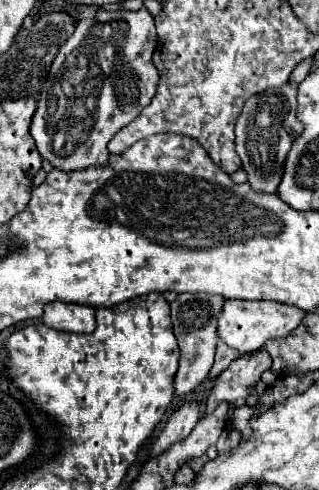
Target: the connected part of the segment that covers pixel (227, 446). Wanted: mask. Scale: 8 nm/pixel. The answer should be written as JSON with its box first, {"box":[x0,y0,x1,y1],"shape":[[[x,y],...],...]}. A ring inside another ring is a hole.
{"box":[216,430,241,452],"shape":[[[224,430],[216,443],[219,452],[227,452],[236,448],[241,441],[241,434],[238,430]]]}

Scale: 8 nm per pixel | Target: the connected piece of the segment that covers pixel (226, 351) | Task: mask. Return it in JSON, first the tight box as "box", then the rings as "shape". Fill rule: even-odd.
{"box":[209,342,239,380],"shape":[[[219,342],[219,344],[217,344],[217,352],[215,352],[215,364],[213,364],[211,372],[209,372],[209,378],[215,380],[237,356],[239,356],[237,350],[229,348],[225,342]]]}

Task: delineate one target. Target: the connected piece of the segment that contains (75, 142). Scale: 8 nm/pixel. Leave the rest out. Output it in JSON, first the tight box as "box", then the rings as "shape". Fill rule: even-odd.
{"box":[31,8,159,172],"shape":[[[99,8],[95,12],[95,18],[79,20],[75,32],[61,46],[59,54],[51,64],[51,94],[41,94],[41,100],[37,102],[37,112],[31,122],[31,136],[35,138],[39,154],[55,168],[65,172],[105,164],[109,158],[107,142],[115,136],[117,130],[137,118],[137,114],[141,114],[141,110],[149,106],[155,94],[159,78],[157,68],[151,64],[155,44],[155,24],[147,8],[141,8],[137,12]]]}

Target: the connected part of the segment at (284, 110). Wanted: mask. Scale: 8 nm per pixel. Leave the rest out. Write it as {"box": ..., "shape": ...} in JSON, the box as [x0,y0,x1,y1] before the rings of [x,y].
{"box":[235,84,303,194],"shape":[[[285,84],[281,88],[271,88],[271,90],[257,94],[257,96],[251,96],[245,102],[241,116],[237,118],[237,124],[235,124],[237,154],[241,156],[243,170],[249,174],[249,184],[255,190],[275,194],[275,190],[281,182],[285,156],[287,156],[291,142],[293,142],[293,138],[287,134],[287,128],[295,130],[297,134],[303,128],[301,122],[297,122],[297,118],[295,118],[295,112],[297,112],[295,110],[297,108],[295,92],[297,92],[295,84]]]}

